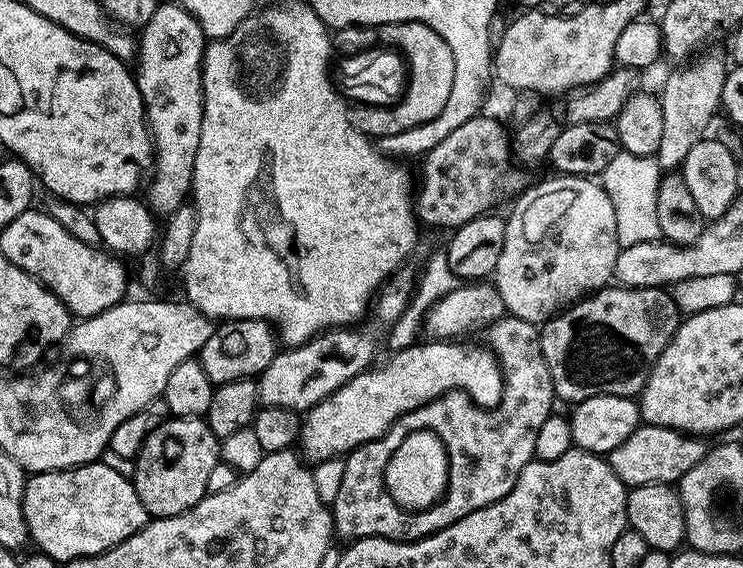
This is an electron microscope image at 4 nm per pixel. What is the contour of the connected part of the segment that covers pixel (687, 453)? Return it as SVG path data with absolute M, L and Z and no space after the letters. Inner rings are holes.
M641 423L639 428L612 452L607 453L608 465L618 474L618 478L629 489L647 484L675 485L686 473L707 454L710 444L707 439L695 434L679 432L673 428L663 428Z

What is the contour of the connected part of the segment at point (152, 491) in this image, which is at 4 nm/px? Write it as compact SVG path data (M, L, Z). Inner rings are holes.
M172 416L167 419L161 419L145 438L144 445L134 458L136 469L130 472L130 479L138 498L152 518L177 516L190 511L202 497L209 495L208 483L212 480L212 471L215 470L216 464L221 463L220 440L210 430L207 419L199 416Z

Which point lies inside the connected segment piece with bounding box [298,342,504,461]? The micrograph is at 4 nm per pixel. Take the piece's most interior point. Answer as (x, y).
(362, 410)

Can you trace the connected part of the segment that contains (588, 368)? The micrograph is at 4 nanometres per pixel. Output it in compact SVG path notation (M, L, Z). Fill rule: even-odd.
M605 286L581 299L579 302L564 309L562 314L557 314L550 320L544 321L539 329L540 345L542 346L542 354L546 358L546 366L550 370L550 378L552 379L552 391L557 397L560 396L564 400L572 400L571 402L579 402L590 398L591 396L630 396L635 397L642 389L644 383L648 380L649 369L647 367L640 368L640 360L645 366L655 364L656 360L662 354L662 350L672 340L672 335L676 332L676 327L680 325L682 313L676 307L676 301L664 288L625 288L623 286Z

